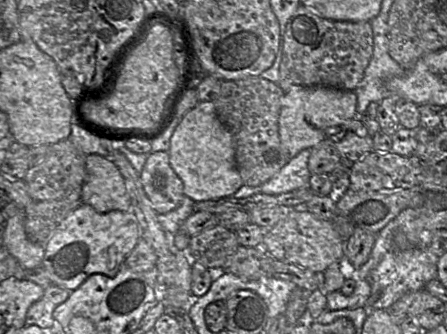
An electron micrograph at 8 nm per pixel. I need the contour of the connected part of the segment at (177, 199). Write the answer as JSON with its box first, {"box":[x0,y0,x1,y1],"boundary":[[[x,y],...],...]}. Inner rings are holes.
{"box":[140,152,184,214],"boundary":[[[150,152],[140,174],[140,180],[157,214],[166,214],[181,204],[184,186],[170,165],[168,152]]]}

